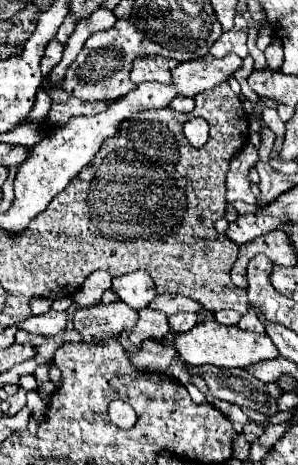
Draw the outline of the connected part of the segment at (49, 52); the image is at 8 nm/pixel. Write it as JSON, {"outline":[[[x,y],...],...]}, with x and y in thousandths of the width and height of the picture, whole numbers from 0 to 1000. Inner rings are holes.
{"outline":[[[171,84],[151,101],[151,118],[138,127],[138,157],[144,161],[164,161],[164,153],[205,131],[205,118],[211,118],[211,97],[191,88],[191,84]]]}

